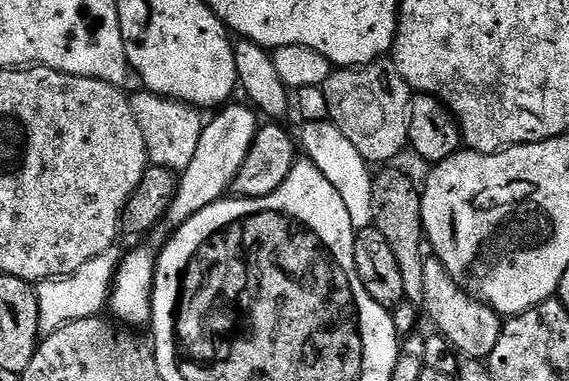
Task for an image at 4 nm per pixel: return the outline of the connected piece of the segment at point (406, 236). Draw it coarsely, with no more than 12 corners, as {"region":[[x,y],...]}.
{"region":[[397,165],[373,175],[372,226],[421,294],[421,191]]}

